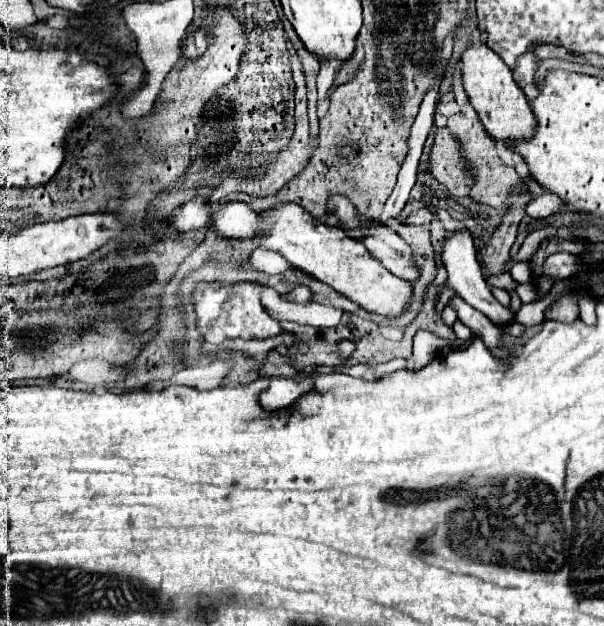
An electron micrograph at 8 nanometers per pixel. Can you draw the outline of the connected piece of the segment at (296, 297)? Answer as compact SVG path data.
M296 284L296 286L286 294L286 298L288 298L290 302L296 302L296 304L308 304L308 302L312 302L312 294L310 294L308 286L304 286L304 284Z

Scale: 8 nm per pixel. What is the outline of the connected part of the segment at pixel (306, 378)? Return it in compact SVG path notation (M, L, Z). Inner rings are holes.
M300 370L296 376L260 376L262 380L268 380L268 388L260 396L260 406L264 410L274 408L286 408L314 386L314 370Z

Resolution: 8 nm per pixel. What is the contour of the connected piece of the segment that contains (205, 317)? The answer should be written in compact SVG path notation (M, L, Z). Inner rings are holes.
M196 282L192 292L192 304L196 312L196 328L200 336L206 336L210 330L222 330L226 338L240 338L252 334L252 338L264 340L282 332L280 322L270 318L266 308L260 302L260 294L266 286L256 282L238 282L214 288L210 282Z

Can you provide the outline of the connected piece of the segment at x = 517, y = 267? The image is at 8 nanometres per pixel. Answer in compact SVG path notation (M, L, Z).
M519 262L514 264L509 273L519 284L529 282L531 279L531 269L528 262Z

